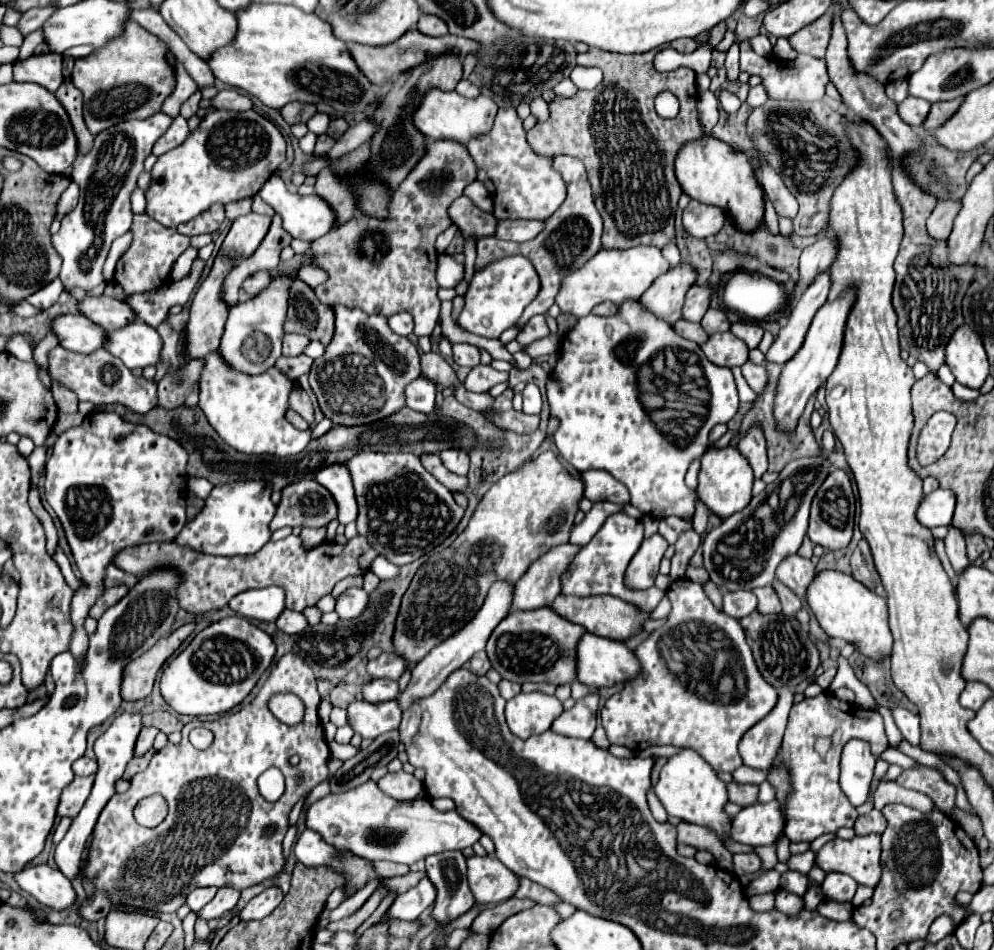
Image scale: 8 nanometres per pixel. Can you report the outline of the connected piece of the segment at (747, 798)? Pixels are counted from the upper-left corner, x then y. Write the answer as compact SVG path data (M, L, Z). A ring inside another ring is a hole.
M731 781L727 783L727 793L729 793L729 801L737 803L741 807L753 805L757 801L757 785L747 785L747 783L737 783Z

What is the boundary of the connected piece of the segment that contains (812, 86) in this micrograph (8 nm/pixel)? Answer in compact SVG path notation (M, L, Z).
M741 41L739 51L741 51L741 57L739 57L741 71L763 77L763 85L767 87L767 93L769 93L771 99L817 101L825 95L825 87L829 83L825 59L817 59L817 57L811 57L811 55L797 55L797 59L793 59L793 61L781 61L777 57L759 57L751 49L749 41Z

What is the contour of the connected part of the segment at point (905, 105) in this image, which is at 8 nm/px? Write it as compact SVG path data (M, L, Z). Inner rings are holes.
M907 97L903 103L899 103L897 111L899 111L899 117L911 125L911 127L921 127L921 123L927 119L929 115L929 109L931 109L931 103L927 101L921 101L921 99L915 99L915 97Z

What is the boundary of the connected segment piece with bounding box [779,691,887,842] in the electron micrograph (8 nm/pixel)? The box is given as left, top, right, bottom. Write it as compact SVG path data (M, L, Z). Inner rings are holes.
M829 691L793 705L779 749L779 757L787 757L793 773L793 793L786 803L788 817L784 827L784 834L791 842L812 842L823 834L835 834L841 827L853 827L859 817L839 787L839 757L845 743L851 739L869 741L871 753L879 757L887 747L883 717L877 711L865 711L855 703L845 703ZM837 731L839 741L835 745L833 735Z

